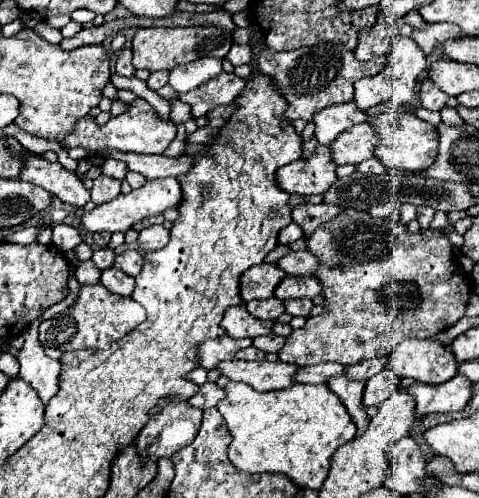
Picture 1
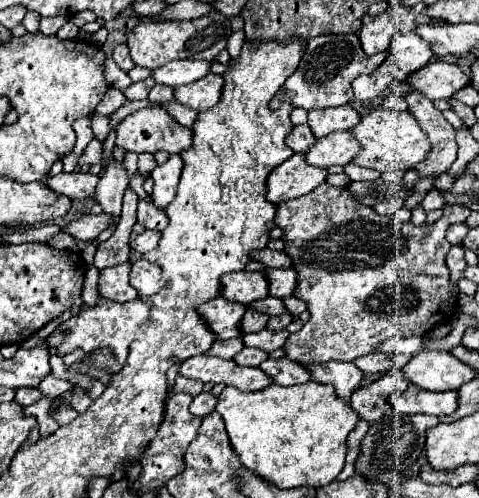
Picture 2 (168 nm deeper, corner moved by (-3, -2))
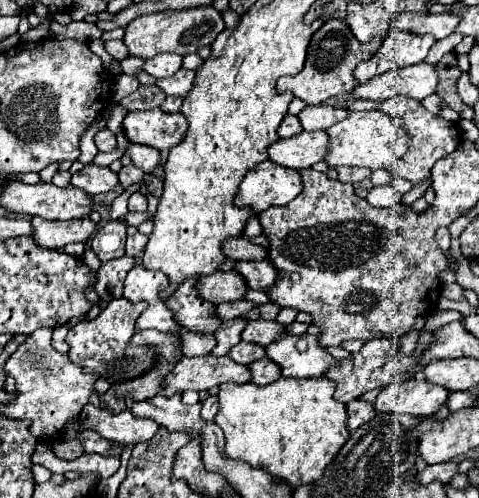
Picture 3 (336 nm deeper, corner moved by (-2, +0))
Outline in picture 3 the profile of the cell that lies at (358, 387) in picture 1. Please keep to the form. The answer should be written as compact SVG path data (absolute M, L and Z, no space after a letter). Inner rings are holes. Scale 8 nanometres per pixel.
M282 332L266 346L266 356L280 366L282 376L294 378L320 378L336 364L312 334Z

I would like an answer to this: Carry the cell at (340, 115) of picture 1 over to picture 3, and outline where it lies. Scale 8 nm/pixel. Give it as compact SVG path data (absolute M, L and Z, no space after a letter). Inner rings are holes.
M306 106L298 118L304 130L326 130L330 126L334 126L336 122L344 120L348 116L348 110L344 108L334 108L334 106Z

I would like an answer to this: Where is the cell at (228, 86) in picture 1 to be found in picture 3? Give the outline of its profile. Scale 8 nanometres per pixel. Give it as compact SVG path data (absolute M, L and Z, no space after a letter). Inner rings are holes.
M180 68L176 74L172 74L168 78L156 80L156 86L162 88L168 96L180 96L180 98L184 98L188 94L192 82L194 82L194 70Z

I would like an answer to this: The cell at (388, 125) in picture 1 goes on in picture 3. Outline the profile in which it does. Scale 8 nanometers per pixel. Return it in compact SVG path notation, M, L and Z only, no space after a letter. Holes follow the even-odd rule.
M380 110L350 112L348 118L330 126L326 134L330 138L330 144L324 162L332 168L338 166L366 166L370 170L386 168L390 166L390 162L400 158L406 152L406 146L410 144L406 140L406 134L402 134L402 128L394 124L392 118L386 118L386 114L382 114Z

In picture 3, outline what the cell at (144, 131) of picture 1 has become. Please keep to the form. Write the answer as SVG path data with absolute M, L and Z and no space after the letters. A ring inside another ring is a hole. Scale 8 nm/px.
M160 108L130 112L124 118L124 134L134 144L146 144L156 150L170 150L176 146L188 130L186 118L176 112L168 114Z

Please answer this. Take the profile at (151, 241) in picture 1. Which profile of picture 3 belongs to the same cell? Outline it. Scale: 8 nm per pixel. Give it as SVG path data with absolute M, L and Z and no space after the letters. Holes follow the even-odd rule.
M140 232L128 236L128 238L126 238L126 254L128 254L128 256L138 256L138 254L144 250L146 242L148 242L148 236L144 236L144 234L140 234Z

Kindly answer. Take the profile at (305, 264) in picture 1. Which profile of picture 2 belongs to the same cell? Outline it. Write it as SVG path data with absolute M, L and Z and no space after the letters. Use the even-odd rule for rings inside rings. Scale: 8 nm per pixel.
M265 248L263 252L255 252L255 260L263 262L267 268L291 268L293 262L289 260L289 256L285 252L275 252Z

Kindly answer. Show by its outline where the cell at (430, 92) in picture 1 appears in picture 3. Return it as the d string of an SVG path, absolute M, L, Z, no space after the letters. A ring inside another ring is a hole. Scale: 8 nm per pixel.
M392 98L392 100L384 100L378 104L378 110L386 112L398 126L402 126L406 130L406 136L410 140L410 148L408 152L402 156L402 158L396 158L396 162L390 164L388 172L394 176L394 178L406 178L408 182L412 184L420 184L422 180L426 180L430 176L430 170L432 166L444 158L446 154L450 154L450 150L456 150L462 136L458 134L456 138L456 124L454 122L448 122L432 112L428 112L418 100L412 100L412 98Z

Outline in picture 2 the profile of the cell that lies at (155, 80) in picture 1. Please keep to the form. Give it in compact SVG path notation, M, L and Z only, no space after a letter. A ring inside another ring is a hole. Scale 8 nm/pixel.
M149 76L149 78L141 80L141 82L131 84L123 94L125 94L129 100L145 100L147 94L149 94L149 90L151 90L153 86L155 86L155 80Z

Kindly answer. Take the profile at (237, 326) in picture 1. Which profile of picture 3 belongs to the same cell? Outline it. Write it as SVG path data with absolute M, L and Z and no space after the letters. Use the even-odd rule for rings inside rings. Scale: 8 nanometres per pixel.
M186 278L182 286L176 288L172 296L164 300L164 304L174 310L174 318L186 328L186 330L198 330L198 332L214 332L222 322L214 318L214 304L208 304L206 300L198 298L194 294L196 278Z

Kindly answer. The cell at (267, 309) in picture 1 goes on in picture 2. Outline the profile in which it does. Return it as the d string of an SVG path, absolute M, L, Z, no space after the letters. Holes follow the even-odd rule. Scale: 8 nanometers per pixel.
M247 308L245 316L243 316L243 324L241 324L241 328L245 330L245 334L249 334L249 332L259 332L259 330L263 330L263 328L267 326L267 320L269 320L267 314L257 312L255 308L253 308L253 310Z

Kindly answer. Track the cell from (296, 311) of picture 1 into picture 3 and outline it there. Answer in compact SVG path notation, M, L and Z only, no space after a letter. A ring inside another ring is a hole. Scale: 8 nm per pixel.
M234 300L234 302L222 302L216 304L216 318L220 320L230 320L230 318L238 318L240 314L246 314L248 310L252 310L256 304L248 302L248 300Z

